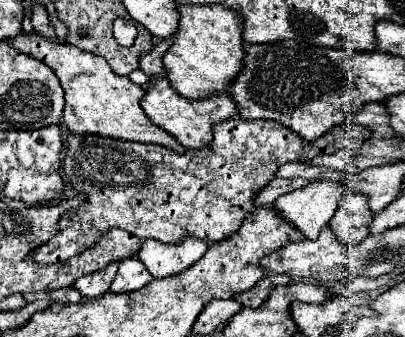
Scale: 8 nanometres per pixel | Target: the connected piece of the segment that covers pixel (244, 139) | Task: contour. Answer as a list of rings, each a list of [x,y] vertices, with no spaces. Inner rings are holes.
[[[234,118],[228,122],[220,122],[214,126],[214,140],[210,148],[186,150],[184,154],[176,154],[170,148],[152,146],[152,144],[136,144],[124,140],[104,140],[102,136],[70,136],[66,132],[66,158],[64,158],[64,176],[72,184],[76,192],[84,192],[88,196],[86,204],[60,220],[60,232],[48,244],[36,248],[34,260],[42,264],[64,262],[88,248],[92,248],[108,230],[124,228],[126,232],[138,236],[140,240],[154,238],[164,244],[180,244],[180,240],[188,236],[196,236],[204,242],[222,242],[230,238],[242,226],[242,220],[254,212],[254,196],[268,186],[276,178],[276,170],[288,162],[310,160],[318,154],[332,154],[344,148],[356,150],[368,140],[372,130],[348,120],[326,136],[314,142],[306,142],[304,138],[292,132],[290,128],[274,122],[274,120],[244,120]]]

